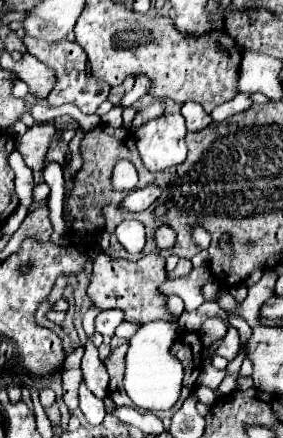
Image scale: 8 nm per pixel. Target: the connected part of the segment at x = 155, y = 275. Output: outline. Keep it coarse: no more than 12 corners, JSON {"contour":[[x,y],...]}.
{"contour":[[100,251],[88,297],[126,321],[170,321],[164,259]]}

